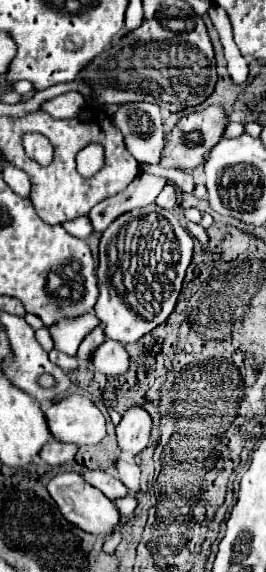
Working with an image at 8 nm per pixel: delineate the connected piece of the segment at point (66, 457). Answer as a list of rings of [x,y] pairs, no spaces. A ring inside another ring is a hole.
[[[51,440],[41,448],[39,456],[41,456],[41,460],[45,460],[51,466],[59,466],[59,464],[65,464],[65,462],[73,460],[75,452],[77,452],[77,446],[67,446],[63,442]]]

